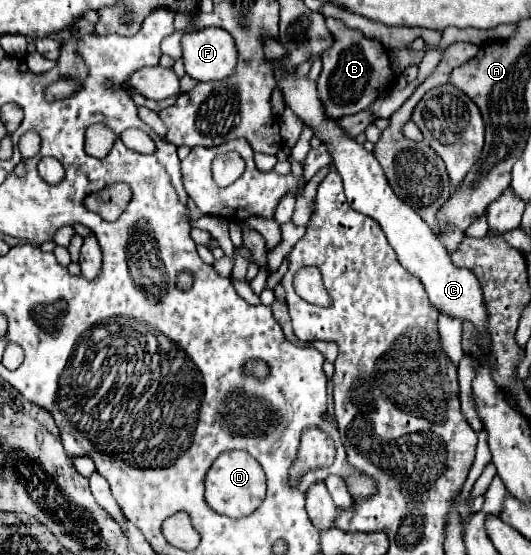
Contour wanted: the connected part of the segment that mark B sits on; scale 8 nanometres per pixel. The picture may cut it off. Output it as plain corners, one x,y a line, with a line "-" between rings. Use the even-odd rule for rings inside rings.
327,18
327,28
333,34
333,46
323,54
323,70
317,80
317,92
325,112
337,120
347,114
367,110
381,92
387,92
395,84
397,74
391,68
391,56
381,42
365,38
359,30
347,28
337,18

